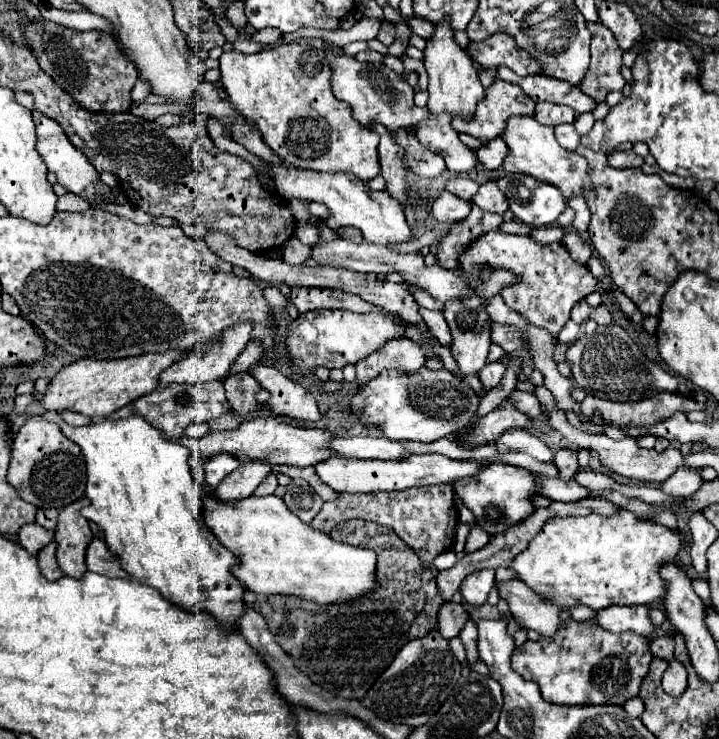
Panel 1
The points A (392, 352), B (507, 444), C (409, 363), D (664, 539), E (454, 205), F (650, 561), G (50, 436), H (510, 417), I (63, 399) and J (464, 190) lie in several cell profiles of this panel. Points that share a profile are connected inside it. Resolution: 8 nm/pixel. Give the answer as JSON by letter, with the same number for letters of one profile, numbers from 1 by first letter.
{"A":1,"B":2,"C":1,"D":3,"E":4,"F":3,"G":5,"H":6,"I":7,"J":8}

